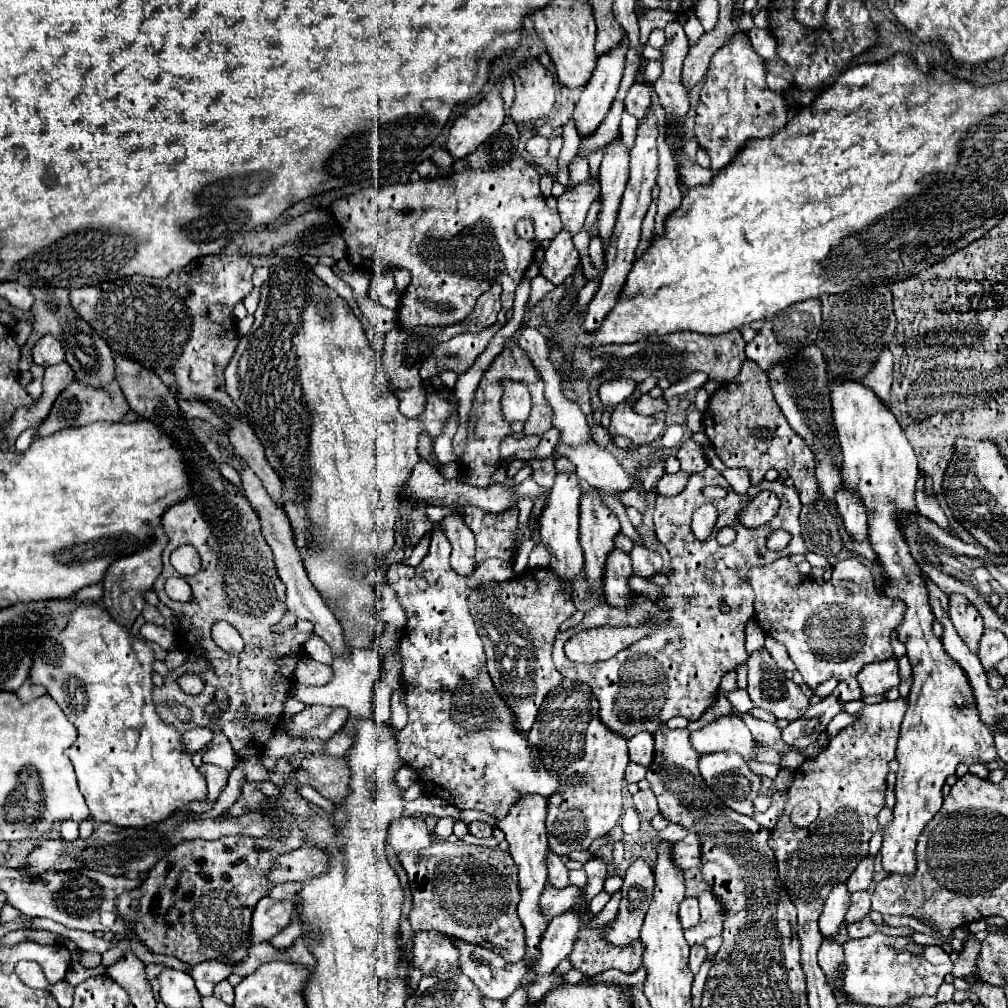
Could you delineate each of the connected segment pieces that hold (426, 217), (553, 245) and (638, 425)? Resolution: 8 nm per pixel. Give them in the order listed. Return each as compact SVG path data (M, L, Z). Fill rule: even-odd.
M514 159L504 167L504 173L476 173L476 169L466 169L460 173L448 173L436 179L418 179L410 183L396 183L390 186L364 187L346 199L338 199L330 205L338 223L342 223L344 239L348 245L348 261L366 275L376 275L378 271L404 267L410 269L412 281L404 291L398 305L398 323L400 325L452 325L462 323L474 311L476 299L492 287L492 283L502 283L502 309L494 325L482 329L480 333L462 333L448 343L444 349L436 349L420 367L422 379L430 379L442 371L456 371L458 375L472 367L476 357L488 347L490 339L506 325L506 311L514 305L514 291L522 281L526 269L534 261L534 253L540 245L540 239L552 239L560 229L558 209L546 205L546 197L538 185L540 173L536 167L524 159ZM518 219L530 219L534 223L536 239L524 241L514 233Z
M560 231L546 249L544 263L542 263L542 275L552 281L554 285L562 283L578 265L578 251L574 247L572 235L568 231Z
M622 403L622 405L616 405L608 429L616 429L616 435L630 437L632 439L630 449L634 449L644 443L652 443L662 433L664 425L654 417L636 415L630 405Z

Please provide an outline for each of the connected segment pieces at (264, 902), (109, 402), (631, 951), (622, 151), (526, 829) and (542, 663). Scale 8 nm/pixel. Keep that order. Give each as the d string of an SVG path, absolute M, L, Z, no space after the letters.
M264 897L258 901L252 919L252 939L254 943L270 941L280 929L288 927L294 911L292 901L274 901L272 897Z
M112 379L112 395L108 389L94 389L92 385L86 385L82 381L74 381L70 383L54 401L54 407L50 411L50 415L46 417L46 421L40 425L36 437L46 437L52 435L60 429L66 427L82 427L82 425L90 425L94 421L122 421L122 417L128 413L126 407L126 399L118 387L118 381Z
M582 919L574 951L570 953L572 967L592 977L606 969L620 969L624 973L634 973L642 965L642 941L632 943L630 947L614 947L602 939L600 929L588 931L584 923L586 921Z
M618 137L606 145L598 177L602 187L602 211L600 211L598 231L604 245L608 243L612 227L616 223L618 203L626 187L626 175L628 175L628 149L624 141Z
M526 795L522 799L518 799L518 803L514 803L514 807L510 807L508 815L498 821L498 827L506 833L506 841L510 845L510 855L514 859L514 863L518 865L518 875L520 875L520 903L518 903L518 917L524 925L526 931L526 957L524 963L536 961L540 957L538 953L538 945L542 939L542 933L548 927L548 917L544 915L542 907L540 907L540 897L546 889L546 877L548 877L548 839L546 839L546 805L548 799L542 795Z
M524 569L524 573L516 575L510 581L502 583L486 583L484 587L478 587L478 591L470 593L470 613L474 615L478 633L484 641L486 651L486 667L494 681L494 687L498 687L498 693L506 699L508 707L518 715L518 729L530 731L532 723L536 721L538 707L542 705L544 697L562 685L562 675L556 671L552 663L552 645L558 635L558 625L564 623L572 613L576 613L576 607L572 603L572 587L566 587L566 593L562 587L558 587L558 579L554 579L554 573L548 569Z

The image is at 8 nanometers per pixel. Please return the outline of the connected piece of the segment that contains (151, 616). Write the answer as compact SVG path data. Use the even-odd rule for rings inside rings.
M146 605L144 611L142 611L142 617L148 621L148 623L154 623L154 625L164 625L164 619L160 615L160 611L152 605Z

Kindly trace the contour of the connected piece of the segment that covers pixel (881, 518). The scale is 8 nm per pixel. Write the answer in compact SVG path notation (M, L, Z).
M830 381L834 425L842 445L842 481L864 505L868 515L870 545L876 553L884 577L884 595L906 605L904 619L896 629L898 641L906 645L912 665L912 687L908 695L908 711L900 725L900 739L896 749L898 779L896 779L896 807L894 821L884 831L880 849L882 865L890 873L908 873L916 869L914 847L920 831L942 807L942 785L956 765L966 757L980 761L994 761L994 739L986 723L978 715L974 693L964 669L950 659L942 641L932 633L934 613L928 599L924 573L910 553L910 545L902 531L902 519L916 515L916 481L920 477L918 461L910 441L898 425L892 411L878 401L878 397L862 383Z

